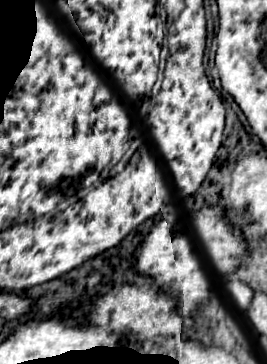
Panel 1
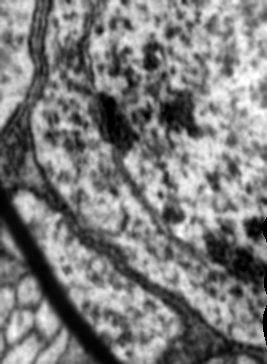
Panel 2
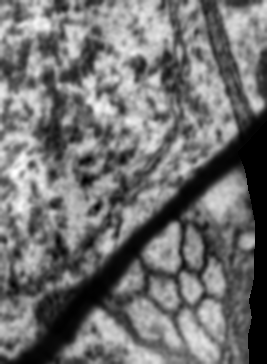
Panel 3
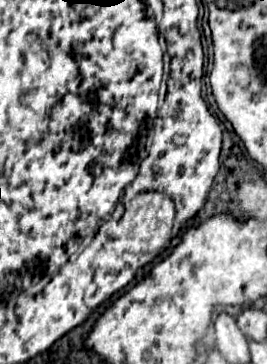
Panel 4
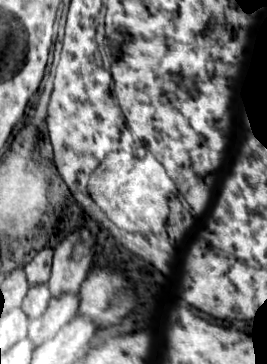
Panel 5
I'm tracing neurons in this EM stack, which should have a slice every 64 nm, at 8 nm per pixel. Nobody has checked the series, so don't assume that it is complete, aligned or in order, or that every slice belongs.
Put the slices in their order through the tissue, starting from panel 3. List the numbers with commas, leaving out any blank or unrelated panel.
3, 5, 1, 4, 2

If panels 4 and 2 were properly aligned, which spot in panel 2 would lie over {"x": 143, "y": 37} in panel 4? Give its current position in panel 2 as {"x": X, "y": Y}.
{"x": 107, "y": 15}

